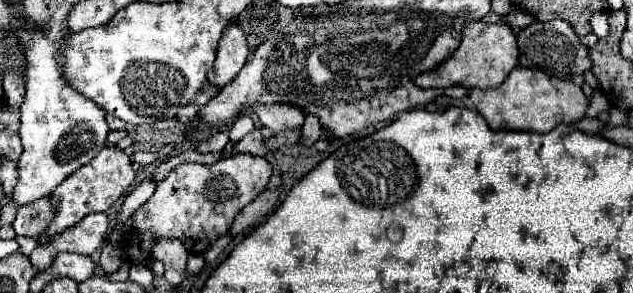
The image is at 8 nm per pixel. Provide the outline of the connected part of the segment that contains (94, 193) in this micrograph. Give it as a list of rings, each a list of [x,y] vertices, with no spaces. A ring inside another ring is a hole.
[[[110,145],[104,147],[88,165],[78,169],[74,175],[70,175],[66,181],[62,181],[62,185],[58,185],[58,189],[54,189],[52,201],[56,203],[56,217],[54,217],[52,225],[46,229],[46,233],[40,235],[38,243],[44,243],[44,241],[48,241],[50,235],[76,225],[90,213],[108,211],[108,207],[132,185],[132,181],[134,181],[134,169],[132,169],[128,155],[122,149],[116,149]]]

